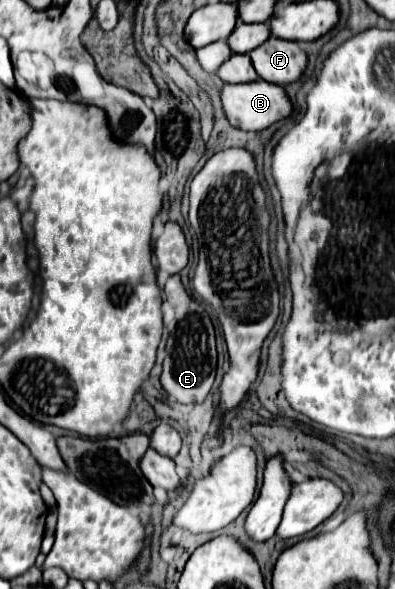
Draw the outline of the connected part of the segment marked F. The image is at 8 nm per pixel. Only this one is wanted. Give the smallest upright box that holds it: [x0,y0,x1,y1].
[249,36,309,86]

